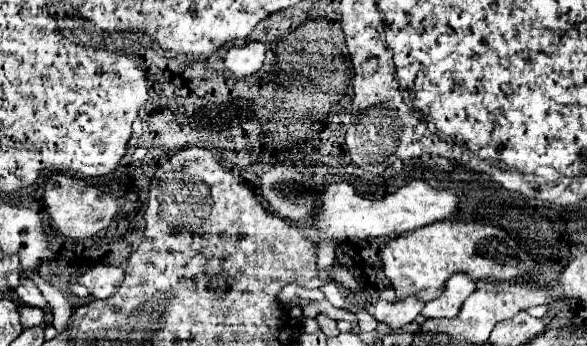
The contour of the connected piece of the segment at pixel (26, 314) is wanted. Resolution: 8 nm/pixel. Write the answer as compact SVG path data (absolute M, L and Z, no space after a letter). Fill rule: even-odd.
M19 307L19 315L21 315L21 325L27 327L35 327L45 323L45 311L43 309L35 309L35 307Z

